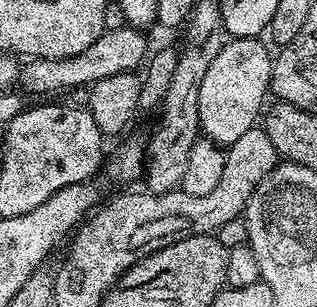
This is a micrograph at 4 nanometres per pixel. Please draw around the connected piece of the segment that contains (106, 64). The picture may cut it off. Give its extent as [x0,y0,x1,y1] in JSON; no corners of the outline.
[19,26,147,97]

